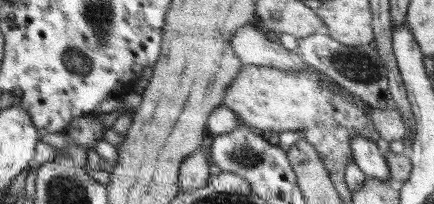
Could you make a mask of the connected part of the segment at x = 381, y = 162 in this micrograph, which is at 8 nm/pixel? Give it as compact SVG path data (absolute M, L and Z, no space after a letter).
M360 134L352 140L355 164L360 171L368 178L388 183L391 180L389 167L385 156L378 151L376 142L362 138Z

